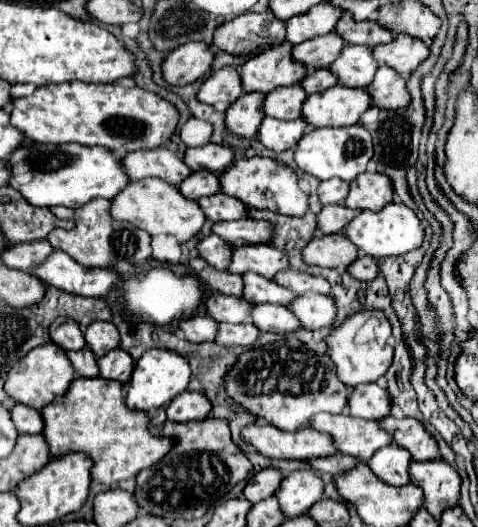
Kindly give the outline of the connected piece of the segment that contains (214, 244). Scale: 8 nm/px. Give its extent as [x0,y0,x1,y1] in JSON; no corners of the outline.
[196,234,232,270]

